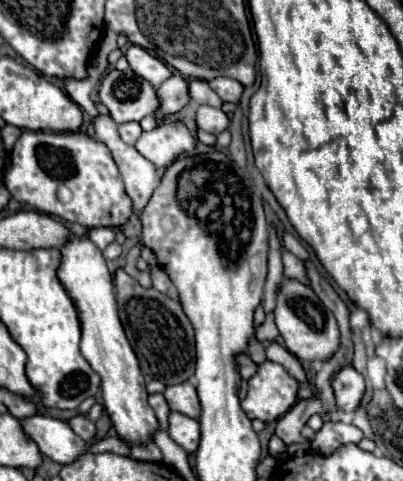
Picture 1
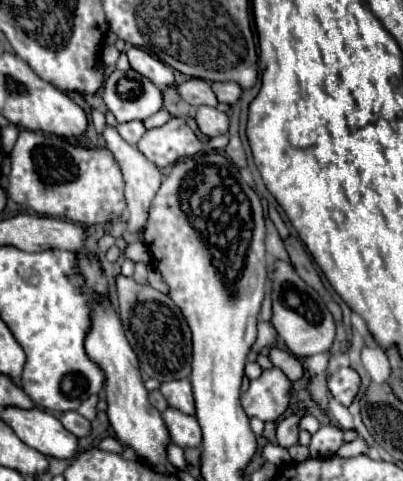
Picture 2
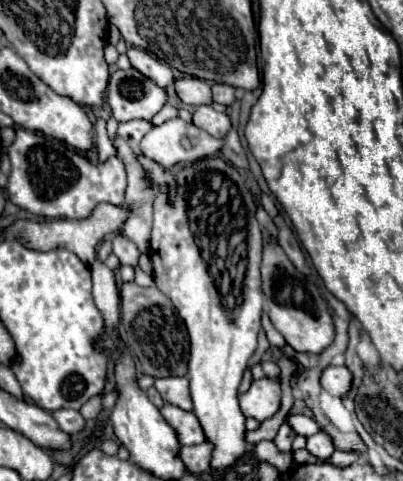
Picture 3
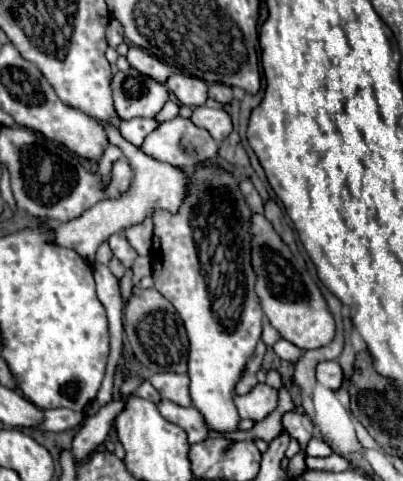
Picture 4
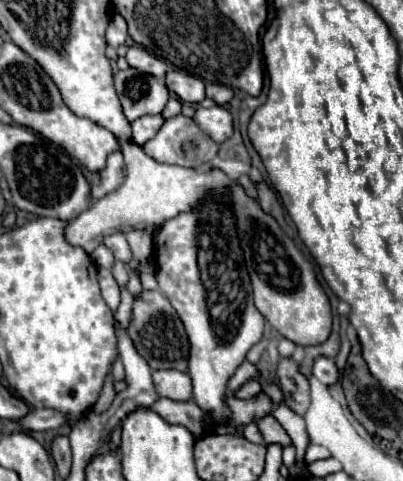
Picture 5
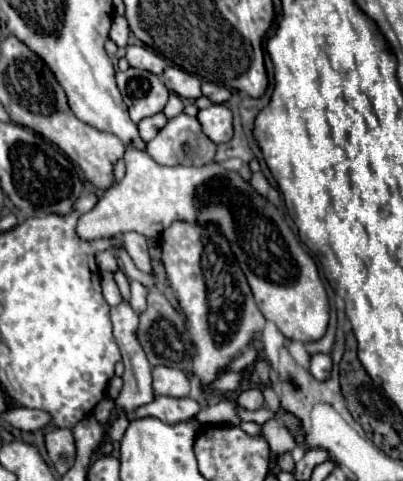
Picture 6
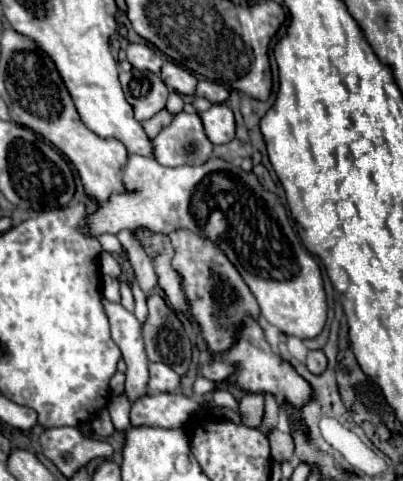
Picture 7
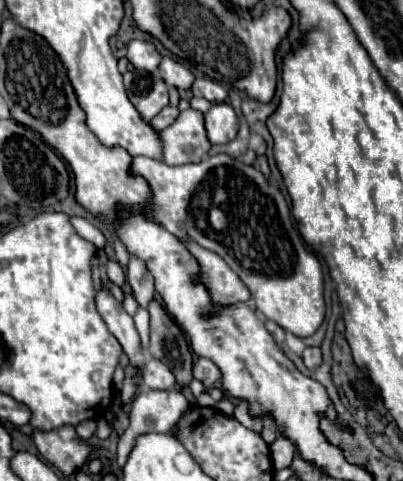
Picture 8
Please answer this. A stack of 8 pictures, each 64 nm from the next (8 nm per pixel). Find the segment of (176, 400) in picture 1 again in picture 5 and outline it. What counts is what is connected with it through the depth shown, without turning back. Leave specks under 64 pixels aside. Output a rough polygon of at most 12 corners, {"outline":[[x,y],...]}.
{"outline":[[154,370],[158,396],[192,398],[192,380],[180,370]]}

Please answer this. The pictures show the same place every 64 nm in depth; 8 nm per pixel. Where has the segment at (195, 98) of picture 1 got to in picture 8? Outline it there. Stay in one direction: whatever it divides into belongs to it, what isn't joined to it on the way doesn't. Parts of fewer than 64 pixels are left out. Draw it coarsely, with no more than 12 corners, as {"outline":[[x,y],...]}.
{"outline":[[170,56],[162,58],[160,76],[168,86],[190,88],[194,74]]}

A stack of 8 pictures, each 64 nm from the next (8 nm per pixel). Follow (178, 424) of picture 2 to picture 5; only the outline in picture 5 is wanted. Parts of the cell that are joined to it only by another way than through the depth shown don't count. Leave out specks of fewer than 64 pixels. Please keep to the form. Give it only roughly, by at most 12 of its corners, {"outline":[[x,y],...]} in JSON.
{"outline":[[158,398],[150,406],[168,424],[204,434],[202,410],[194,400]]}

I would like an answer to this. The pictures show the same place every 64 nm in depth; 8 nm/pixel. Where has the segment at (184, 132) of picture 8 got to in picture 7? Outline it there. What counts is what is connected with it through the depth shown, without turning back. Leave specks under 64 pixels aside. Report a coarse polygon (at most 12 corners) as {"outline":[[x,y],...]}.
{"outline":[[176,114],[154,138],[164,166],[204,164],[212,142],[198,114]]}

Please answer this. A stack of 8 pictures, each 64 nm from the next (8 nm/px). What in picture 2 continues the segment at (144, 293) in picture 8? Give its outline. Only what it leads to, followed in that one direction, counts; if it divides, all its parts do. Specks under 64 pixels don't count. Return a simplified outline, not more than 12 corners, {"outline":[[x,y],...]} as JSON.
{"outline":[[116,128],[106,148],[126,182],[128,232],[142,234],[162,174]]}

